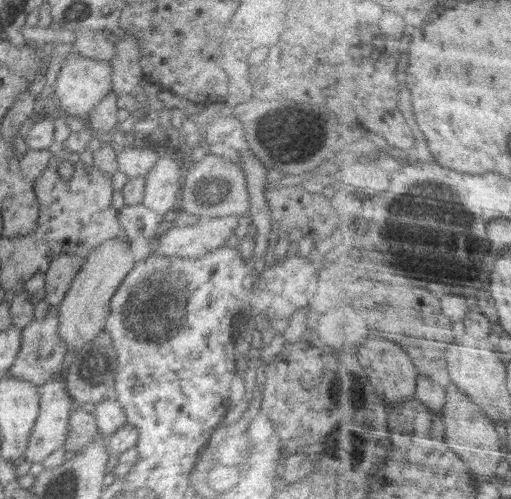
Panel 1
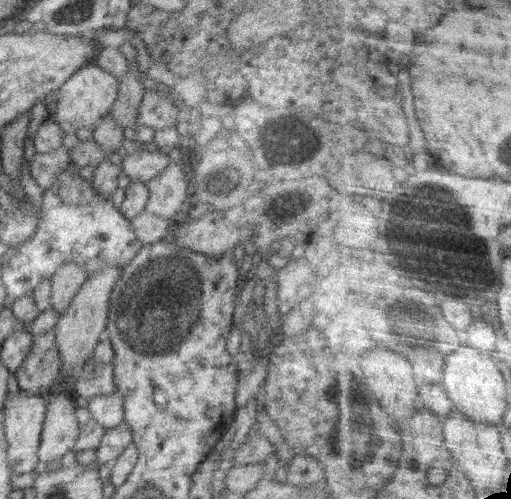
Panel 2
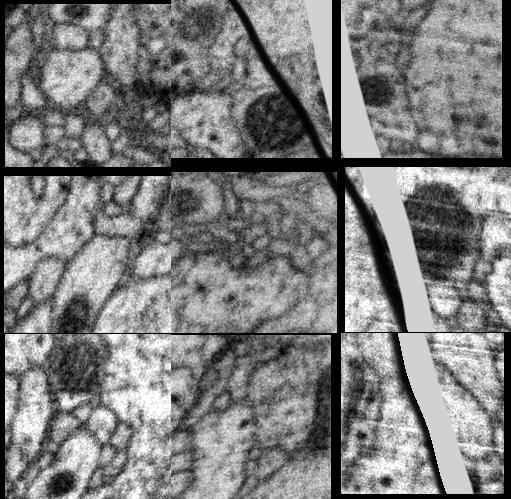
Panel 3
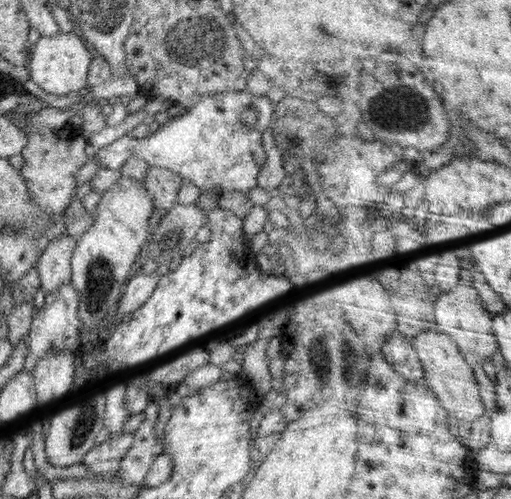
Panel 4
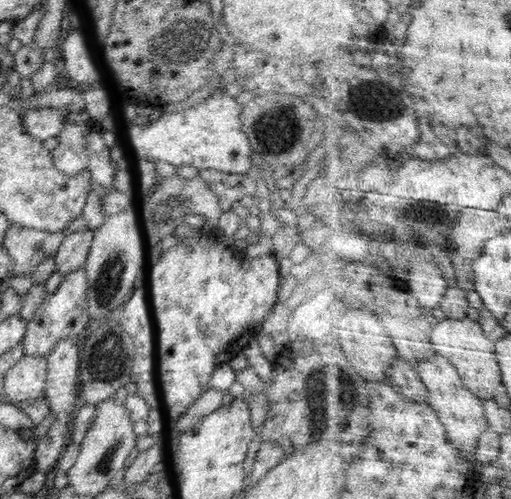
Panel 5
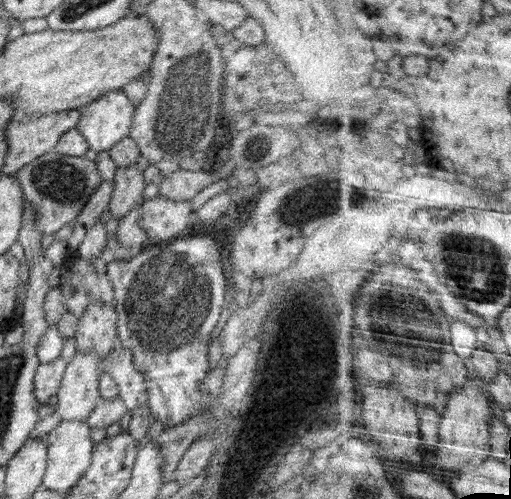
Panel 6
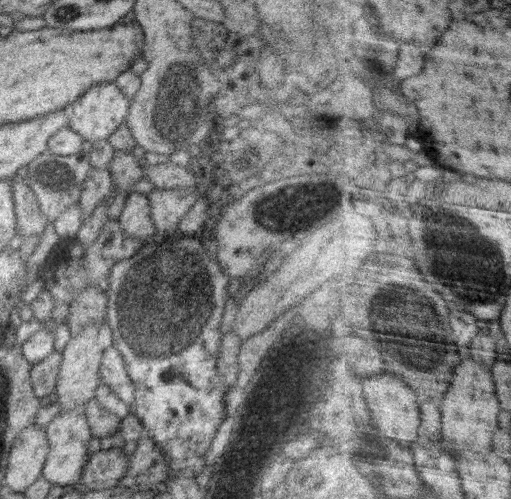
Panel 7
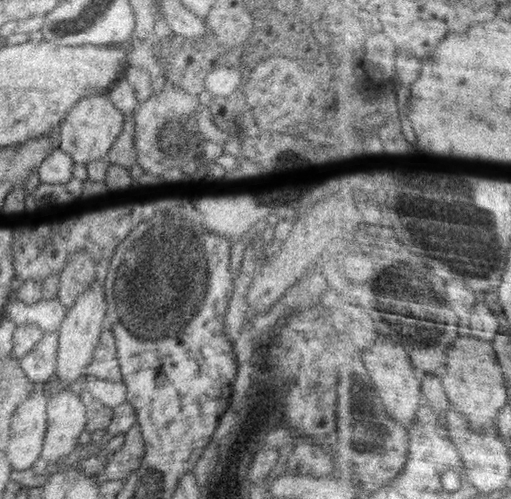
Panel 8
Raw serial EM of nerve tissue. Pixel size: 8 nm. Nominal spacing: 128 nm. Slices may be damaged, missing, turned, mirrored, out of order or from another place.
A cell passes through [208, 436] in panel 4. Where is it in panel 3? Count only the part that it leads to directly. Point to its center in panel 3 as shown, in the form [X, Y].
[223, 439]

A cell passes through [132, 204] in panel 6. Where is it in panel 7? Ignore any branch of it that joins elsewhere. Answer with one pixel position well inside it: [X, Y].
[125, 170]

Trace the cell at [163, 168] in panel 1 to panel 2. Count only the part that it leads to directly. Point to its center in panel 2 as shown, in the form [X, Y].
[167, 191]

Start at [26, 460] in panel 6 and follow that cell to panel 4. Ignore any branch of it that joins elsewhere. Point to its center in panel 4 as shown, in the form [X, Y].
[16, 406]

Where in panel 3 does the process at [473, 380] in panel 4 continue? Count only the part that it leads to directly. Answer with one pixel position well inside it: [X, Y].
[468, 426]

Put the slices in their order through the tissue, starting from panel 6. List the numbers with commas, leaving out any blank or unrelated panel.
6, 7, 8, 2, 1, 3, 5, 4

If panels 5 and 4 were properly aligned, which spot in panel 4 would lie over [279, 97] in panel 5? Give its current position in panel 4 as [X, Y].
[298, 105]

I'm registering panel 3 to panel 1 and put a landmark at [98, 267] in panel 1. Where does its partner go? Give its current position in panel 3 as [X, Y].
[88, 278]

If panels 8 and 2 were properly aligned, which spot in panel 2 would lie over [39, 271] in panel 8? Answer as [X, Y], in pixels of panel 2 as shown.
[39, 289]

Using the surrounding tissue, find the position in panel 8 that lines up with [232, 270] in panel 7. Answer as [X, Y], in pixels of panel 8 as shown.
[231, 244]

